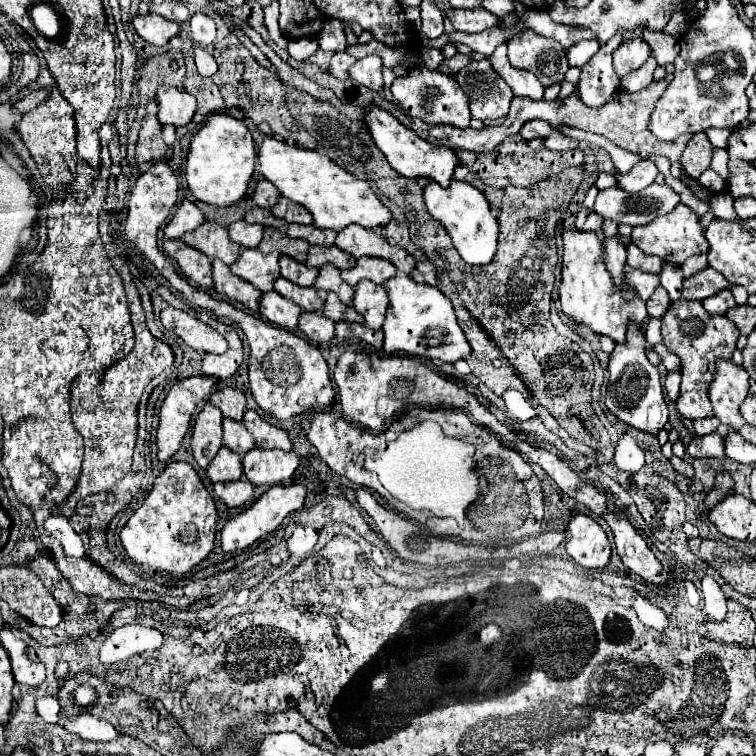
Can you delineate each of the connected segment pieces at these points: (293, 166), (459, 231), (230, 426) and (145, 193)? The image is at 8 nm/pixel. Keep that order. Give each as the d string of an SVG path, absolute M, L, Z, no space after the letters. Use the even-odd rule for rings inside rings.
M264 137L258 149L258 171L264 179L276 185L282 197L304 205L312 213L314 225L318 229L342 231L352 223L366 229L374 229L384 227L392 221L390 209L376 197L376 193L366 181L344 171L332 159L318 151L290 147L288 143L280 143L274 137Z
M452 181L448 189L440 187L438 183L428 183L424 187L424 201L430 215L446 227L456 251L468 265L492 263L498 245L498 219L492 217L490 203L482 191L462 181Z
M224 417L224 445L230 447L232 451L236 451L238 455L244 455L246 451L254 449L254 437L248 433L248 429L244 427L242 421L232 421L228 417ZM252 439L252 443L248 443Z
M154 163L154 167L150 167L138 181L136 187L130 195L130 207L128 207L128 219L126 219L126 237L134 237L136 235L136 247L150 259L150 263L168 279L168 283L174 287L174 271L170 267L170 261L166 259L166 255L160 253L158 243L156 243L156 233L160 229L160 225L170 217L172 207L178 201L178 177L174 175L174 171L166 165L166 163Z

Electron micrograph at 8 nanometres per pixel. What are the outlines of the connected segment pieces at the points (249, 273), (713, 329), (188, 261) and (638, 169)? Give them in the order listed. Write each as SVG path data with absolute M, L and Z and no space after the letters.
M244 249L234 265L230 265L230 271L248 283L252 283L260 291L272 291L274 281L280 277L278 267L280 253L260 253L258 249Z
M680 299L670 303L668 311L662 317L662 339L666 347L674 351L682 361L682 383L676 409L684 419L696 421L714 415L708 399L708 385L714 379L714 363L718 357L732 357L738 337L740 331L738 327L734 327L734 323L730 323L730 319L726 319L724 315L710 315L700 301L694 303Z
M164 239L164 253L178 263L182 273L192 283L196 283L198 287L204 287L204 289L212 287L212 261L202 251L196 251L194 247L186 245L184 241Z
M640 161L636 167L632 167L628 173L624 175L616 175L616 183L622 191L626 193L636 193L646 189L648 185L654 183L658 175L658 169L652 161Z

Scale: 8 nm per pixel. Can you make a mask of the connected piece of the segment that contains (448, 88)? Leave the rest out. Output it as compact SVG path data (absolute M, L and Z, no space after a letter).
M414 67L414 71L408 77L396 79L392 83L392 95L412 119L420 119L428 125L454 125L462 129L470 125L472 117L470 117L468 99L462 87L456 83L456 79L440 71L430 71L426 67Z

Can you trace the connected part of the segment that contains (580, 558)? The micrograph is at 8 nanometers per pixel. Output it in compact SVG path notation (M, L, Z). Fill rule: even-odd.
M574 515L568 525L570 539L566 551L586 569L602 569L610 559L610 543L604 529L588 515ZM592 549L592 553L590 553Z

